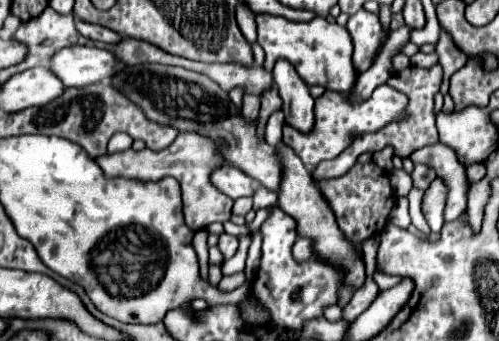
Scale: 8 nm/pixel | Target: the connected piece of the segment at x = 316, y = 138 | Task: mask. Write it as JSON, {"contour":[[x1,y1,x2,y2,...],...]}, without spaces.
{"contour":[[383,84,379,86,373,96,357,106,351,106,347,100,347,94,339,92,325,92,321,98,315,100,315,126,309,134,299,134,295,128,285,126,283,128,283,142,295,150,295,154,303,160,303,164,317,166,323,160,337,158,351,142,351,136,363,134,363,132,377,132,385,128,391,122,399,122,405,116,409,98,391,86]]}

